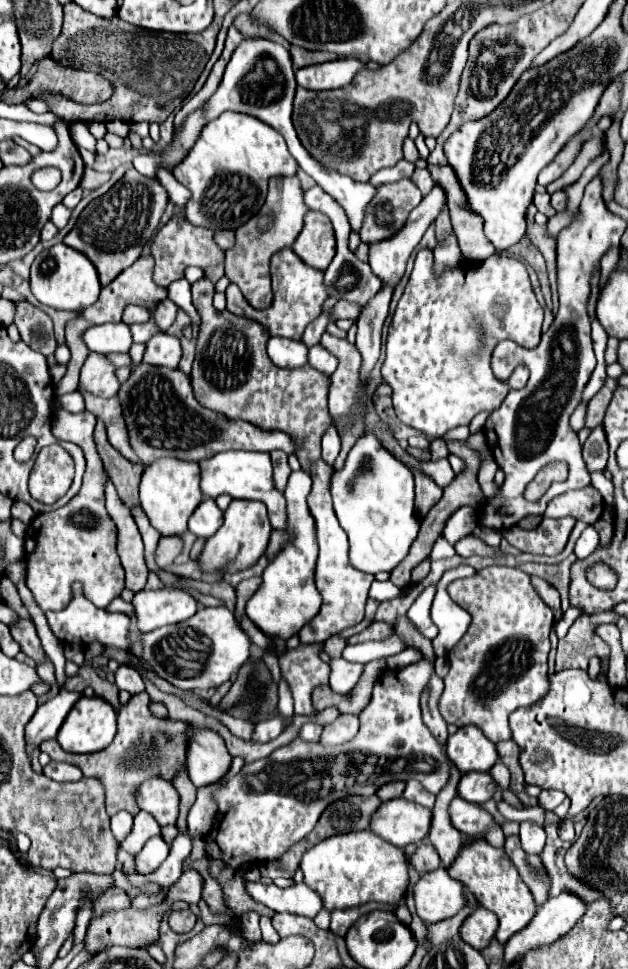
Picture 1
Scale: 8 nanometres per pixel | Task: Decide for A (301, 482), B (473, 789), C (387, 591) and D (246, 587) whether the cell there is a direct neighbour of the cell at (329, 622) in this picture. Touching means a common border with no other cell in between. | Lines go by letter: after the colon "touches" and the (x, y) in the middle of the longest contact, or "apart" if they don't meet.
A: touches (317, 554)
B: apart
C: touches (369, 589)
D: apart

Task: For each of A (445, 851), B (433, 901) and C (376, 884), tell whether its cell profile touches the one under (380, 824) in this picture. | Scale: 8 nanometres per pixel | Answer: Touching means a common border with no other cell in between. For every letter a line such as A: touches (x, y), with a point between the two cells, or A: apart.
A: touches (430, 823)
B: apart
C: touches (385, 839)

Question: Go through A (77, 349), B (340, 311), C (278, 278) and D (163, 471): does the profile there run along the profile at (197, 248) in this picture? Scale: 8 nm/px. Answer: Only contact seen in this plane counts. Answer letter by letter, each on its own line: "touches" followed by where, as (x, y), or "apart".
A: touches (152, 273)
B: apart
C: apart
D: apart

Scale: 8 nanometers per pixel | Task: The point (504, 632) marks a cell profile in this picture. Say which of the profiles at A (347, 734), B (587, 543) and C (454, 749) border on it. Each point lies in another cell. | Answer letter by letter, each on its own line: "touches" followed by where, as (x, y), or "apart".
A: apart
B: apart
C: touches (481, 731)

